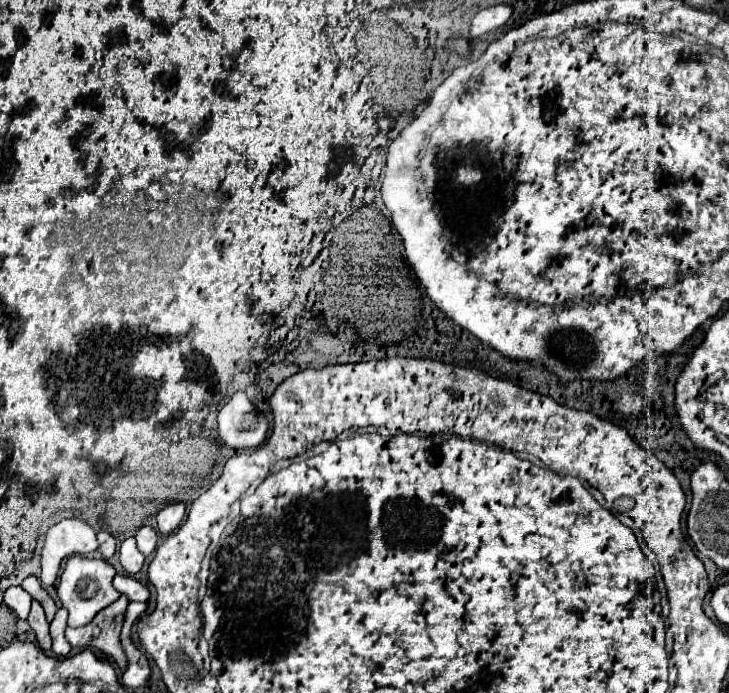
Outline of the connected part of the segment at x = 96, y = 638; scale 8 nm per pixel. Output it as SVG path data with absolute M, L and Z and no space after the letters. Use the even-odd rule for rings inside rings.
M120 596L108 608L100 610L90 624L80 628L66 628L66 640L74 648L92 648L108 656L112 662L120 666L120 670L124 670L126 654L120 646L120 628L124 622L126 604L128 604L128 598Z

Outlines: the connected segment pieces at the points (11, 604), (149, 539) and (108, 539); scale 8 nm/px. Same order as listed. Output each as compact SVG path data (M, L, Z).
M10 586L4 592L4 602L8 608L12 608L18 614L18 618L22 618L22 620L28 618L32 596L28 596L28 592L24 592L22 586Z
M142 526L138 530L138 534L136 534L136 542L138 542L138 550L144 556L150 556L156 550L156 546L158 546L158 534L150 526Z
M98 532L98 542L100 542L100 548L98 550L100 550L102 558L104 560L110 560L114 556L114 552L116 552L114 538L110 534L106 534L106 532Z

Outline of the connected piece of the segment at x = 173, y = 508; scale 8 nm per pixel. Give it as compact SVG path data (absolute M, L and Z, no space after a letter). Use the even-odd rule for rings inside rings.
M176 502L176 504L168 504L164 510L158 512L158 532L162 536L172 534L184 520L184 504Z

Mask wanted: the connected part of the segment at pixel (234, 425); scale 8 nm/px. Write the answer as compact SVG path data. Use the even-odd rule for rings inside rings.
M226 404L218 414L218 434L228 448L248 450L264 442L268 420L248 404Z

